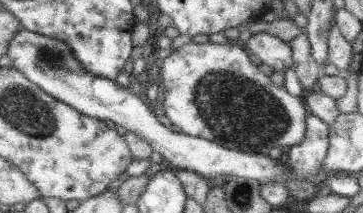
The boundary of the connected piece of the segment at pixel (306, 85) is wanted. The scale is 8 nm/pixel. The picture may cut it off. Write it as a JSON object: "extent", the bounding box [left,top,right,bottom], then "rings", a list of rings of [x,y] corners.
{"extent":[287,31,338,93],"rings":[[[302,31],[294,39],[287,42],[291,50],[292,69],[302,87],[303,93],[308,93],[312,84],[317,81],[321,74],[337,76],[338,69],[332,64],[324,63],[321,67],[314,62],[311,57],[309,43],[306,39],[306,34]]]}

